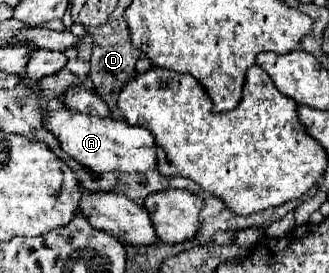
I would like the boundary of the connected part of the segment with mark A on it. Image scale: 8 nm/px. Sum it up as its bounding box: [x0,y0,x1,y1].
[43,108,157,172]

